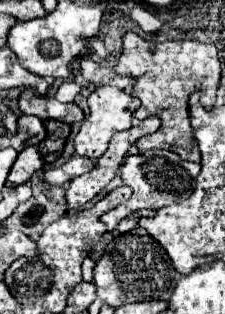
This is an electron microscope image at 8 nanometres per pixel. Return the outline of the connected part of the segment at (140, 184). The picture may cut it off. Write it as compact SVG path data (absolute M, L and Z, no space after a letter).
M149 150L145 154L127 156L127 160L121 166L121 178L123 178L123 182L127 186L133 188L133 196L129 198L129 202L119 204L111 212L103 214L101 220L105 222L107 230L111 232L125 216L129 216L135 210L143 210L143 208L159 210L163 206L169 206L169 204L177 204L177 202L187 200L193 194L193 184L195 184L195 178L197 178L199 170L201 170L199 164L185 162L177 154L173 154L169 150Z

